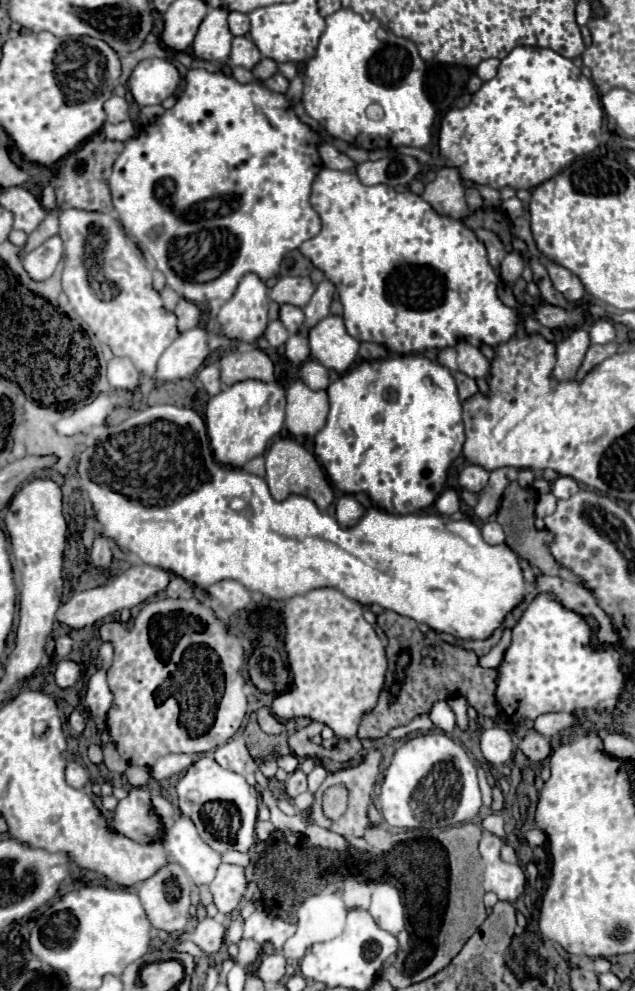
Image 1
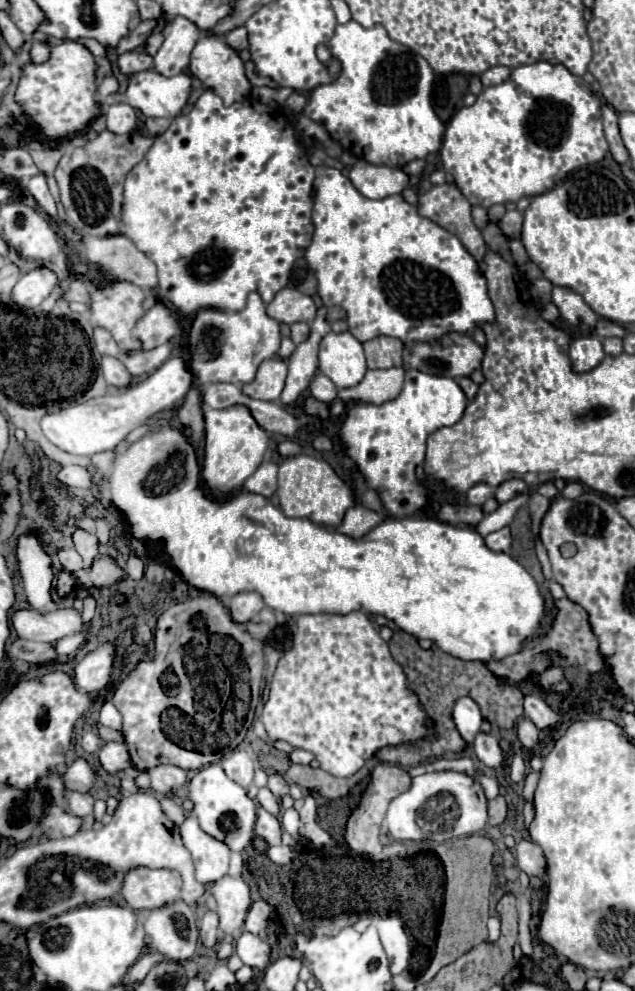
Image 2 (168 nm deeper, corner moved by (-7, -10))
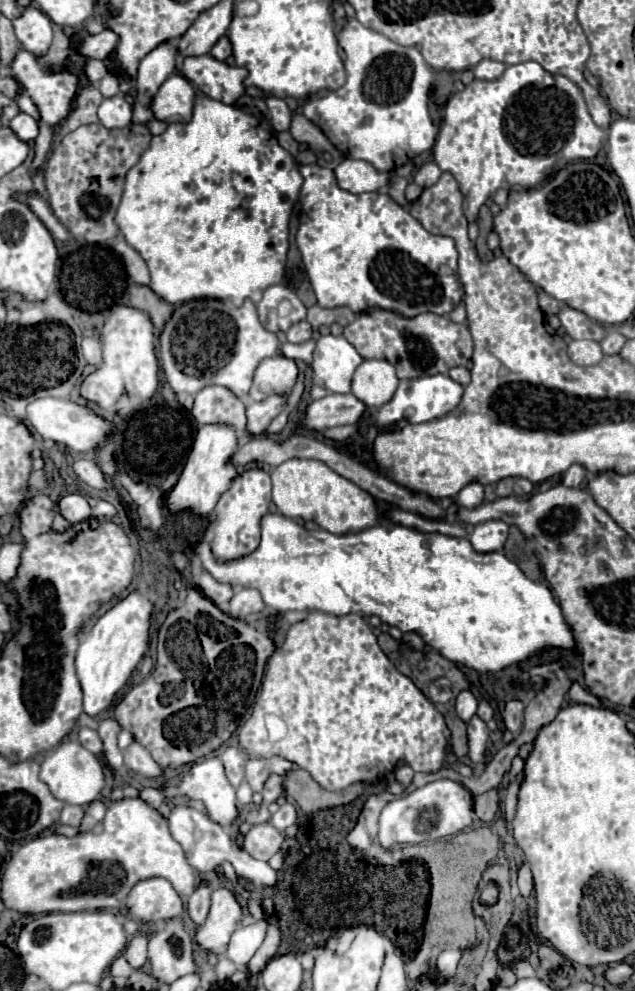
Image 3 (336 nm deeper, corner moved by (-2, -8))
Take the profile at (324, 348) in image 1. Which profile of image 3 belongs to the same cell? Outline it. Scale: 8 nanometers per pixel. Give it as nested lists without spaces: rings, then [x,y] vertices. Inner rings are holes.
[[[320,336],[314,350],[312,372],[328,392],[350,392],[354,370],[362,364],[362,356],[344,336]]]

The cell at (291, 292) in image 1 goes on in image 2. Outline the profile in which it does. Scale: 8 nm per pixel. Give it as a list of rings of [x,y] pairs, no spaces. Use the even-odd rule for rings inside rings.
[[[283,288],[267,304],[267,314],[273,320],[291,326],[295,322],[313,322],[317,308],[311,296],[301,294],[297,288]]]

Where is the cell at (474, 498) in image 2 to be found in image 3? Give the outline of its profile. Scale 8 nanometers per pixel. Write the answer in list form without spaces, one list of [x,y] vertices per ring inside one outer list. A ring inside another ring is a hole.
[[[472,482],[472,484],[464,486],[464,488],[458,492],[456,502],[458,502],[460,506],[464,506],[464,508],[474,508],[474,506],[482,504],[482,502],[484,502],[484,488],[482,488],[482,484]]]

